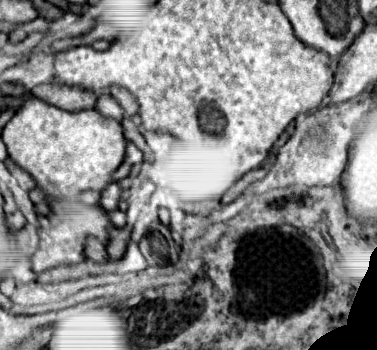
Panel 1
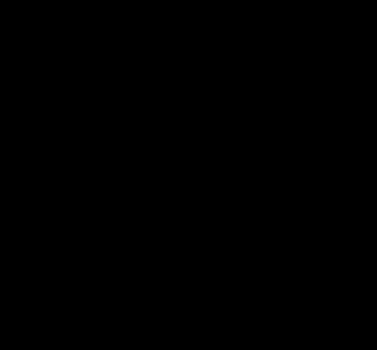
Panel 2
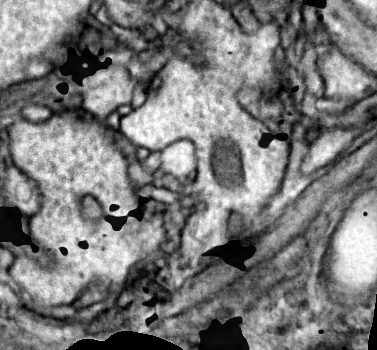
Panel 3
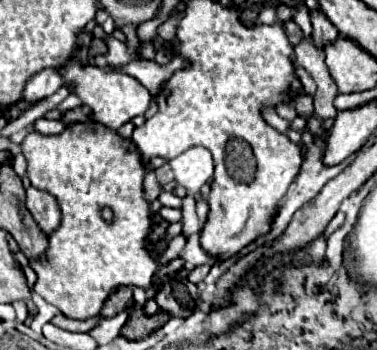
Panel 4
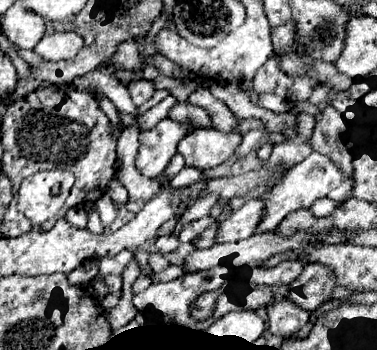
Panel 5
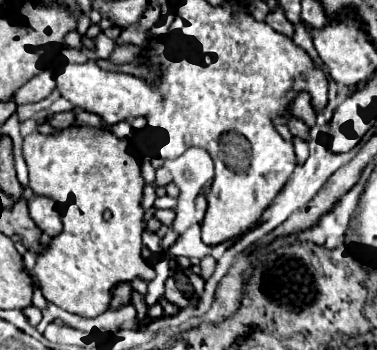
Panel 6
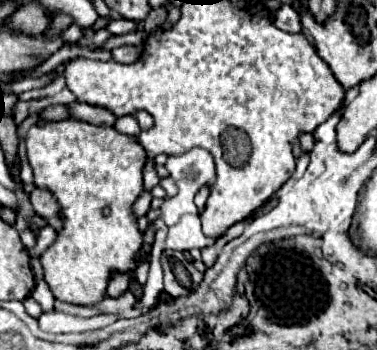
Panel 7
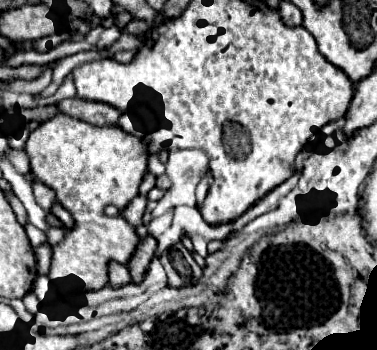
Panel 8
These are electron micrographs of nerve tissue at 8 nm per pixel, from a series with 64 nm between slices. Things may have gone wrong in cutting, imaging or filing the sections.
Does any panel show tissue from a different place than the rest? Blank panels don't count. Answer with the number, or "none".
5

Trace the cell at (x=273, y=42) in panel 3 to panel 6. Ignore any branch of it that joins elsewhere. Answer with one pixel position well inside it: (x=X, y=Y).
(x=223, y=73)

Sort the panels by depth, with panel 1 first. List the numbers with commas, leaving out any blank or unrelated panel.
1, 8, 7, 6, 4, 3

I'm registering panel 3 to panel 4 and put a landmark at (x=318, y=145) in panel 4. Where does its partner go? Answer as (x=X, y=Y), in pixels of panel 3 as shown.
(x=304, y=145)

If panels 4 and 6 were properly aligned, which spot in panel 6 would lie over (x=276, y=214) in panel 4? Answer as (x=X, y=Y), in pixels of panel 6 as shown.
(x=276, y=211)

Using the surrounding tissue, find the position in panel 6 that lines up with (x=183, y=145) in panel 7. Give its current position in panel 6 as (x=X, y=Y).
(x=181, y=146)

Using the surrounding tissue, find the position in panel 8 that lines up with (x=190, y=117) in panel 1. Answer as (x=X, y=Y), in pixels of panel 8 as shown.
(x=214, y=130)

